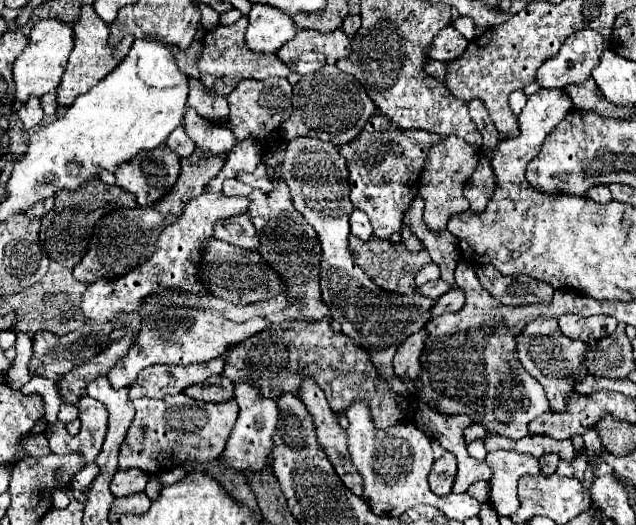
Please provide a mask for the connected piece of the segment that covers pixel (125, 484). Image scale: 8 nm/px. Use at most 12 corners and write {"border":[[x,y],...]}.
{"border":[[119,469],[119,497],[145,489],[149,475]]}

